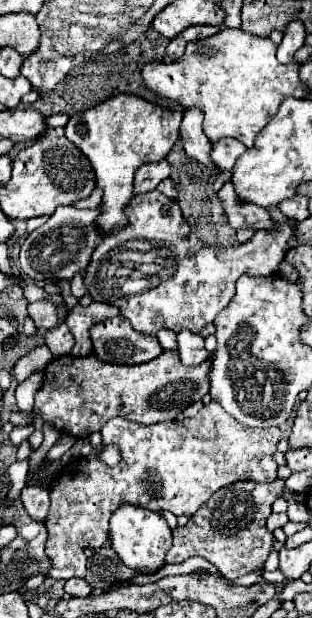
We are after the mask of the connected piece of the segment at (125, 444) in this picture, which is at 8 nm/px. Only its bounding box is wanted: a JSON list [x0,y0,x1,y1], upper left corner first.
[44,401,282,579]

